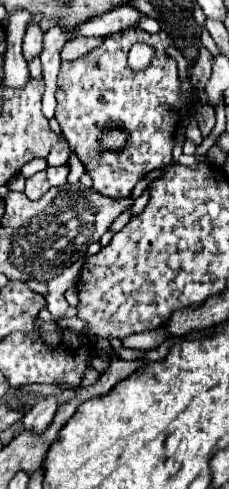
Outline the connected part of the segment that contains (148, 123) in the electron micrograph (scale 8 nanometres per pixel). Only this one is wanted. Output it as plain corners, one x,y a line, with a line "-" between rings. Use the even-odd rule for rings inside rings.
127,28
105,36
103,44
89,54
61,64
55,92
55,120
63,130
63,138
77,152
87,174
93,178
93,190
107,198
129,198
133,186
147,172
169,166
175,132
181,120
195,114
195,94
181,94
179,68
175,58
167,54
167,48
175,48
169,34
149,34
139,28
-
135,42
145,42
155,48
151,66
141,72
133,72
127,66
127,52
-
111,124
127,132
125,146
119,152
101,148
101,138

